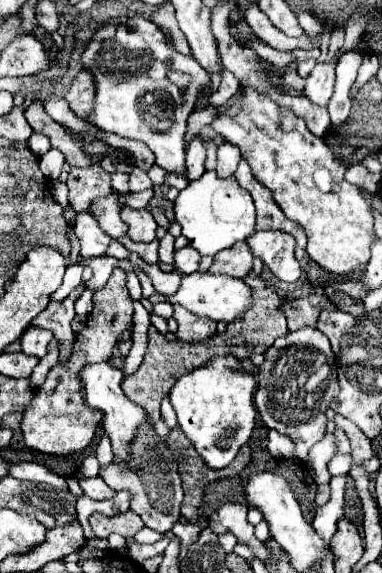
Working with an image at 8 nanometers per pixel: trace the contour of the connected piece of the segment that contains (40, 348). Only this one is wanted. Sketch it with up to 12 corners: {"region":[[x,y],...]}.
{"region":[[29,327],[21,337],[25,355],[45,357],[53,333]]}

